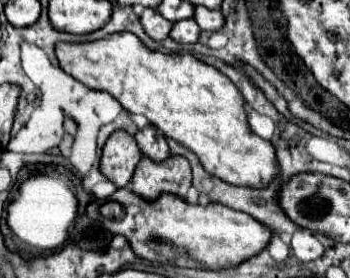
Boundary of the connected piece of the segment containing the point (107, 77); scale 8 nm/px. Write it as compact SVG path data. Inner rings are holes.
M121 32L97 42L59 44L57 60L61 70L65 70L87 88L111 94L131 114L143 114L149 124L155 126L163 136L187 146L191 152L197 154L203 168L207 168L207 172L211 172L213 176L219 176L229 184L247 184L251 188L263 188L275 178L279 168L273 152L275 148L269 140L263 140L249 130L247 114L243 108L245 102L239 96L239 90L235 88L235 84L231 84L227 76L223 76L209 64L203 64L195 56L151 52L135 34Z

